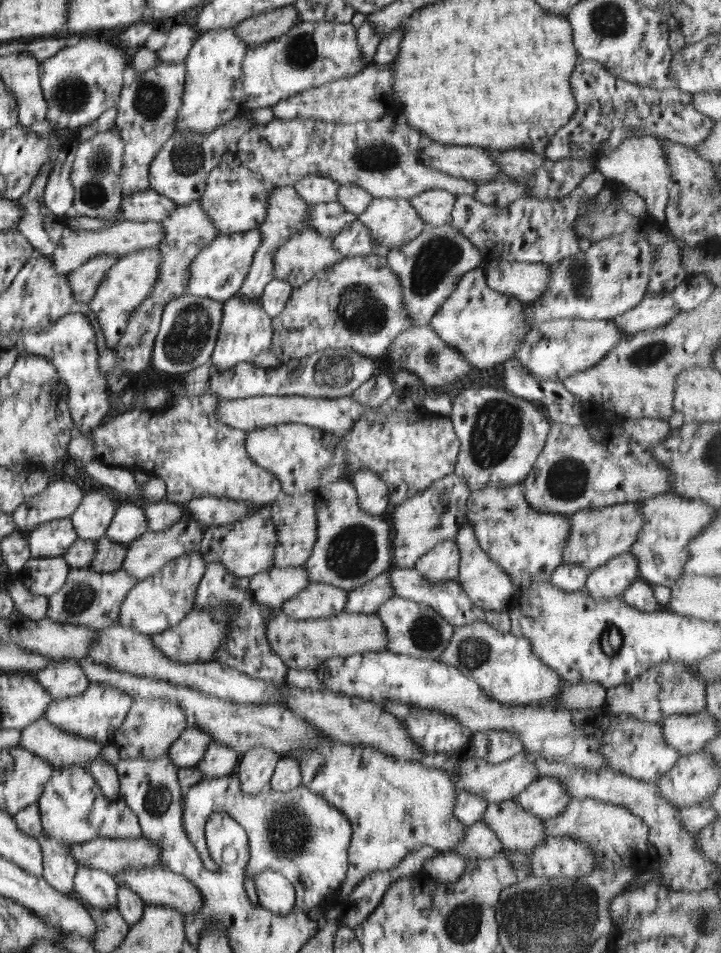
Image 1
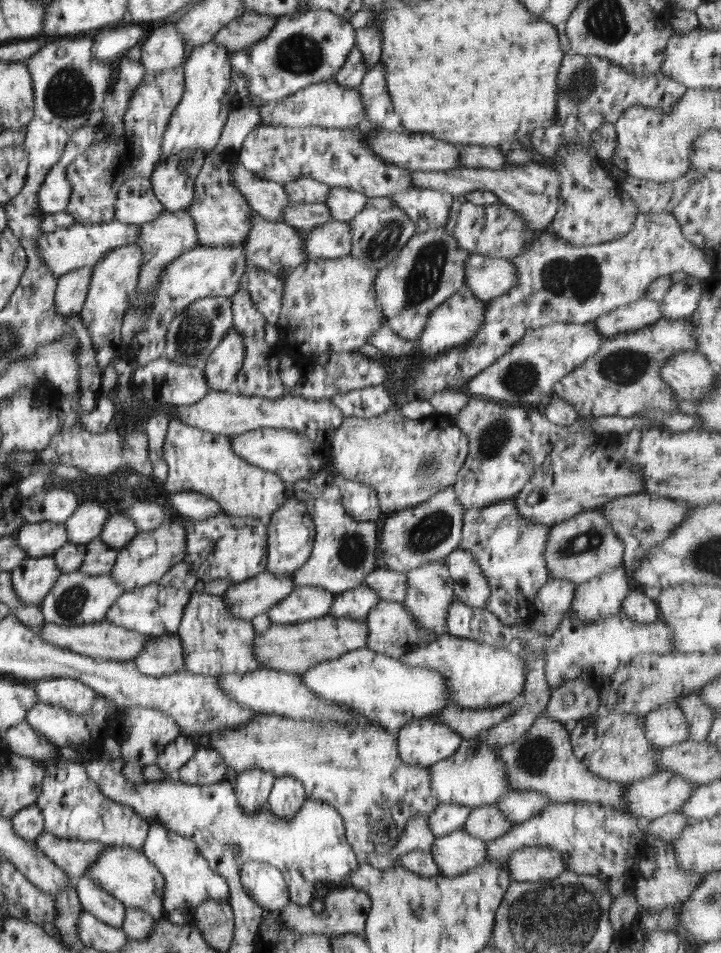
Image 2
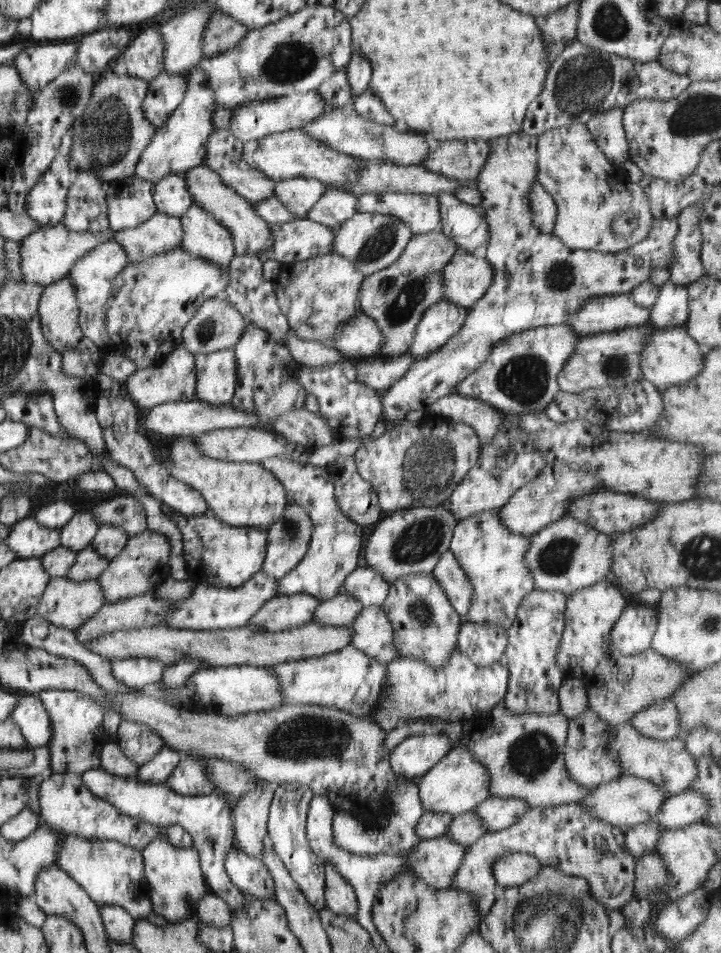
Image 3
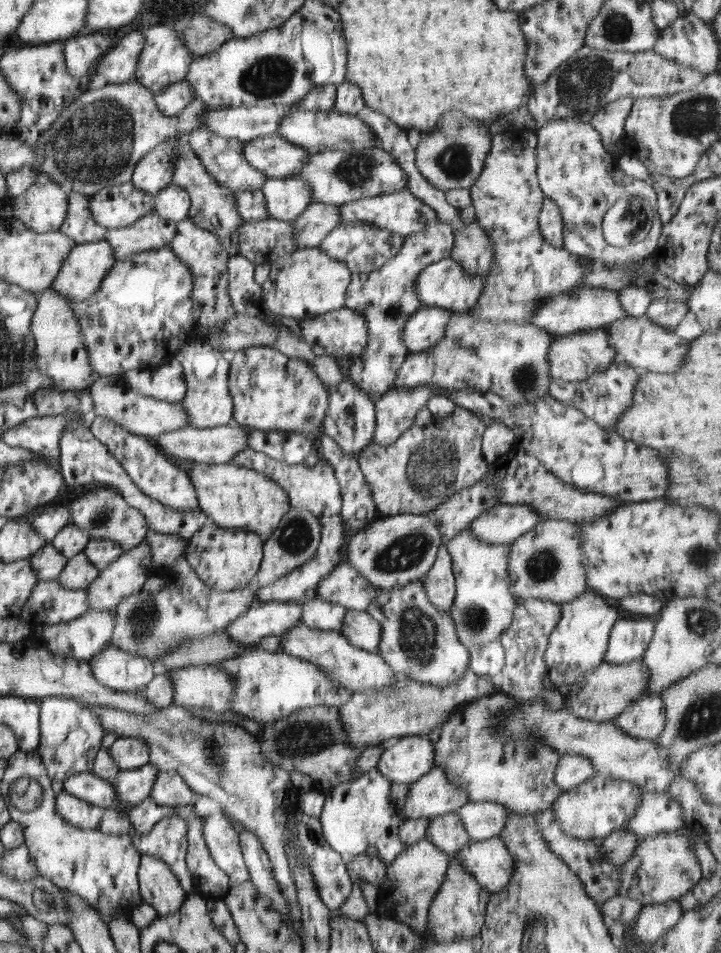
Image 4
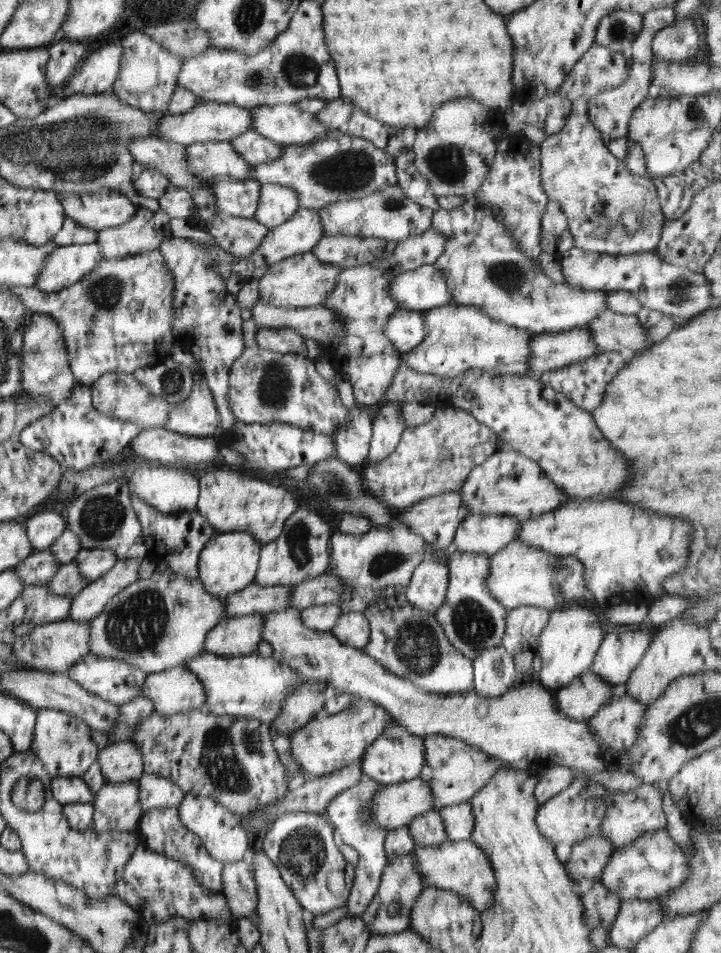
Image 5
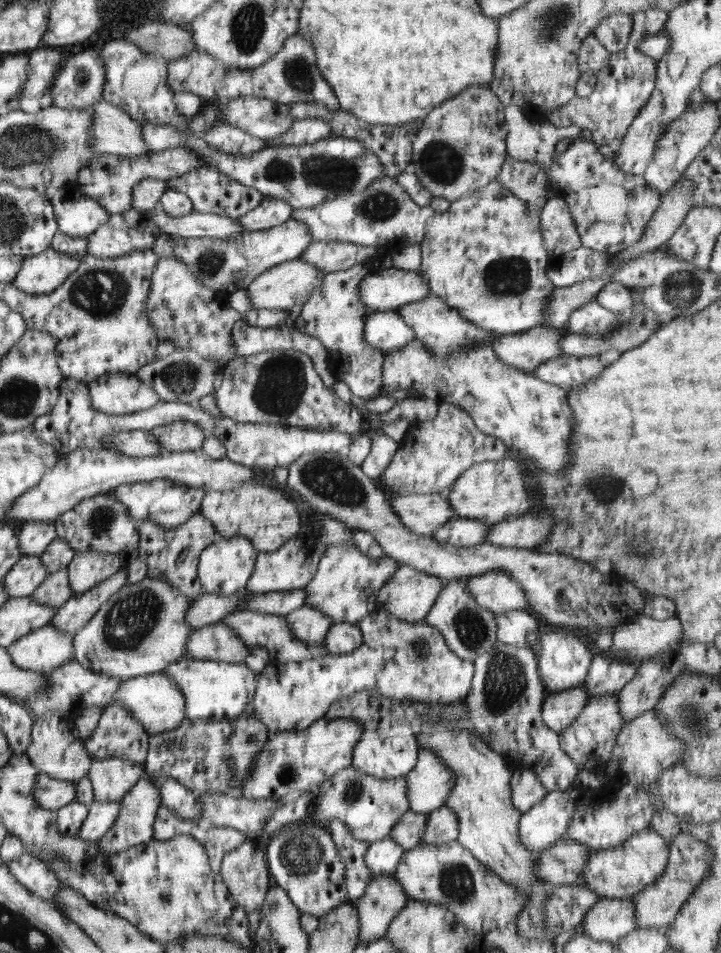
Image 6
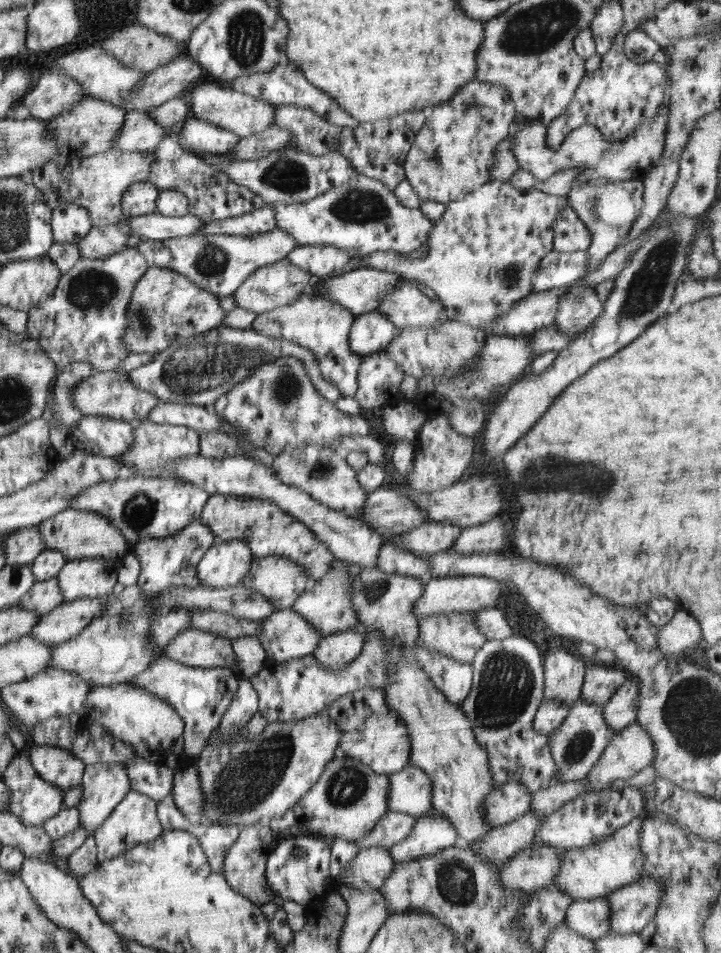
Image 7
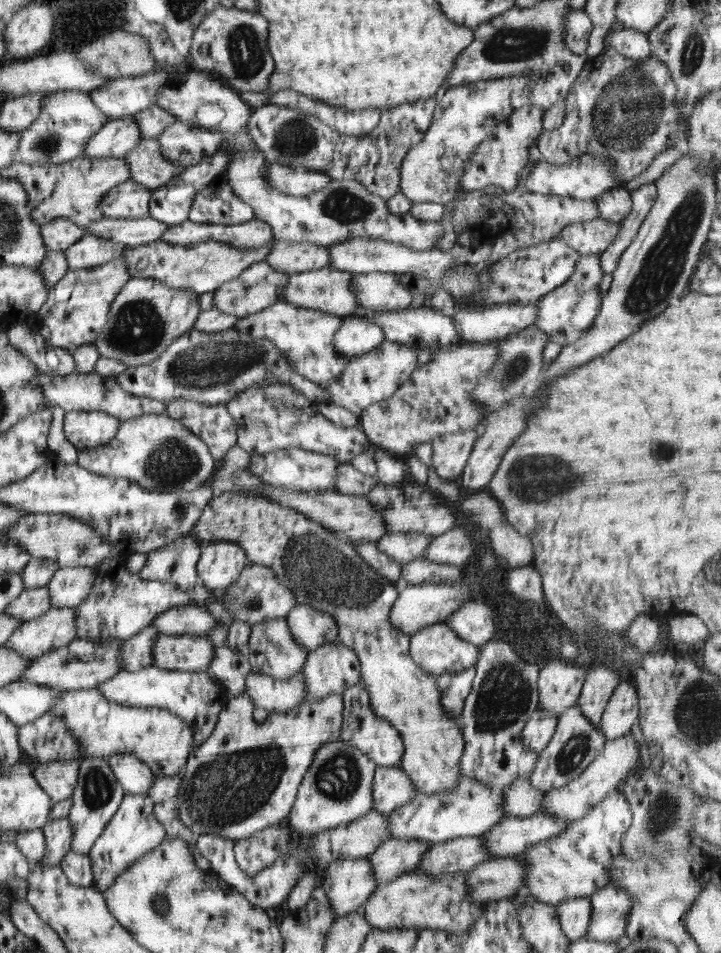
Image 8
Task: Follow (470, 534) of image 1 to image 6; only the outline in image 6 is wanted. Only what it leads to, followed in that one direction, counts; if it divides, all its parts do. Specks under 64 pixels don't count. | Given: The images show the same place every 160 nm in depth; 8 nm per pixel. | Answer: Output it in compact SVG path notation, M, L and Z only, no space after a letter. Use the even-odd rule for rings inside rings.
M402 565L378 591L374 605L382 606L388 613L406 622L424 621L444 583L434 576Z

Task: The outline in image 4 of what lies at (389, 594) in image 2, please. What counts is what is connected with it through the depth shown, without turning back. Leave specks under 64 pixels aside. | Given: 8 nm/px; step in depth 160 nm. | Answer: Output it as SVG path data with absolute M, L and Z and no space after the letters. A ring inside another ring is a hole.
M342 561L319 582L317 598L338 603L349 610L366 611L376 600L378 590L354 566Z

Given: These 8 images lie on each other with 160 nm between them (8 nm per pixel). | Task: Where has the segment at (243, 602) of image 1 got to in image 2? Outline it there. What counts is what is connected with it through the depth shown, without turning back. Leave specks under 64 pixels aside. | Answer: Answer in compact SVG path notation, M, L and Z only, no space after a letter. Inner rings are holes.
M196 591L189 596L177 634L183 644L183 670L195 675L246 674L262 666L253 647L257 631L252 621L235 617L222 596Z

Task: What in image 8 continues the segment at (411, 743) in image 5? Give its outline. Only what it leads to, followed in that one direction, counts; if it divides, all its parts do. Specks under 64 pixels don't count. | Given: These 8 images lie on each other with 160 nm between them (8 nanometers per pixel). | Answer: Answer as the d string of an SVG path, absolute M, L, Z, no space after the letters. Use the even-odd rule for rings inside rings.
M362 679L342 694L344 699L344 718L340 739L348 746L359 748L374 764L384 767L400 766L404 754L402 737L386 719L374 713Z

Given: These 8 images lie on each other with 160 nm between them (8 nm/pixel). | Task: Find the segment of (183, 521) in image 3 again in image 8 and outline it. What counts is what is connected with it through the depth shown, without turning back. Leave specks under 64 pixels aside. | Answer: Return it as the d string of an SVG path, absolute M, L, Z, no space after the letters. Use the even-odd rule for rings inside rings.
M215 541L202 548L197 563L197 576L209 589L233 586L248 565L247 554L236 543Z

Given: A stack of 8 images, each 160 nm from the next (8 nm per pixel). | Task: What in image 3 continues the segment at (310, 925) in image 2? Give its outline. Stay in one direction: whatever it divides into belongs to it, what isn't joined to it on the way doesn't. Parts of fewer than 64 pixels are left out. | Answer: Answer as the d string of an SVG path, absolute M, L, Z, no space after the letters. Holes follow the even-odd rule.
M325 860L325 904L327 910L342 917L355 918L358 912L357 896L351 884L339 874L335 866Z

